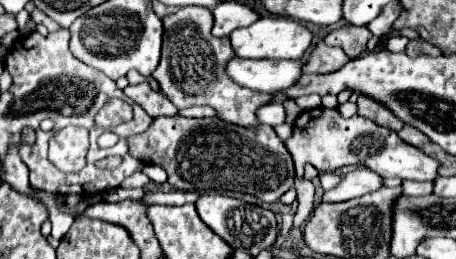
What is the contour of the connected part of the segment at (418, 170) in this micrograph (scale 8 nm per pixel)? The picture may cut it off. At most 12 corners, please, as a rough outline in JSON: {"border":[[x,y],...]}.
{"border":[[339,107],[305,111],[283,143],[297,177],[365,165],[433,181],[435,159]]}

